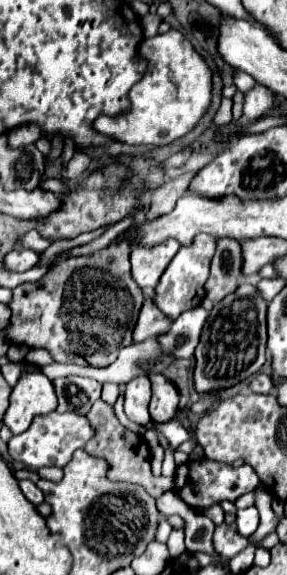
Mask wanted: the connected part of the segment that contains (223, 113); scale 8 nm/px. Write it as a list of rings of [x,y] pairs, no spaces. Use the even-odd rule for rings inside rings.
[[[223,99],[221,101],[221,107],[219,107],[219,111],[217,111],[217,115],[215,115],[215,125],[219,125],[219,127],[223,127],[223,125],[227,125],[227,123],[231,123],[231,107],[233,107],[233,101],[231,99]]]

